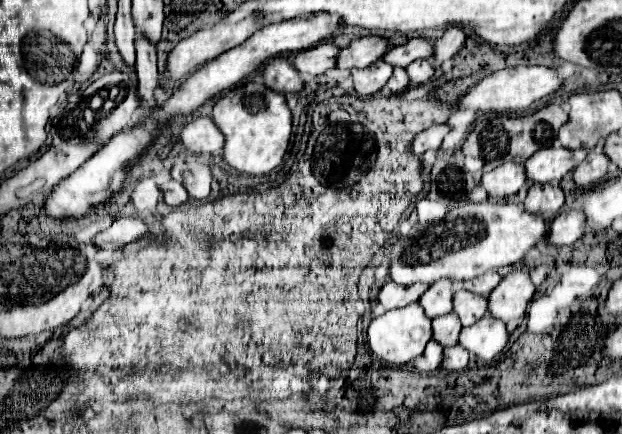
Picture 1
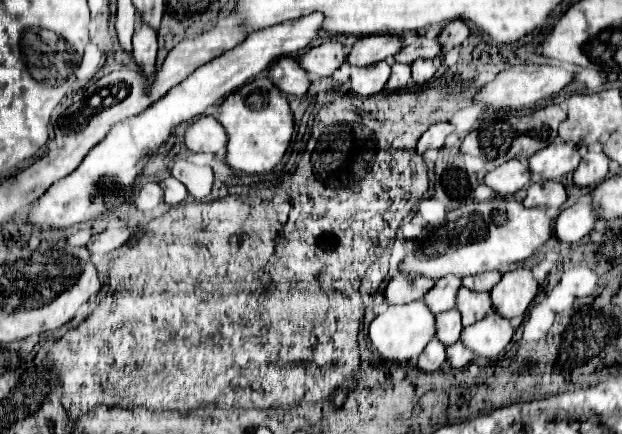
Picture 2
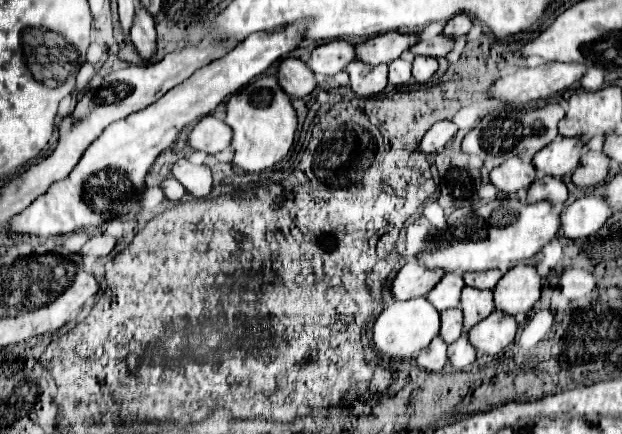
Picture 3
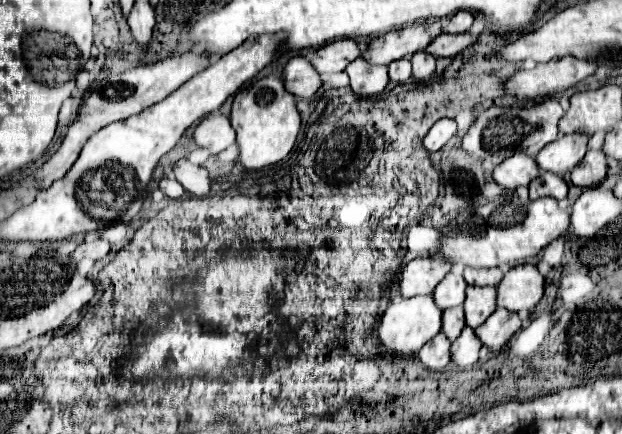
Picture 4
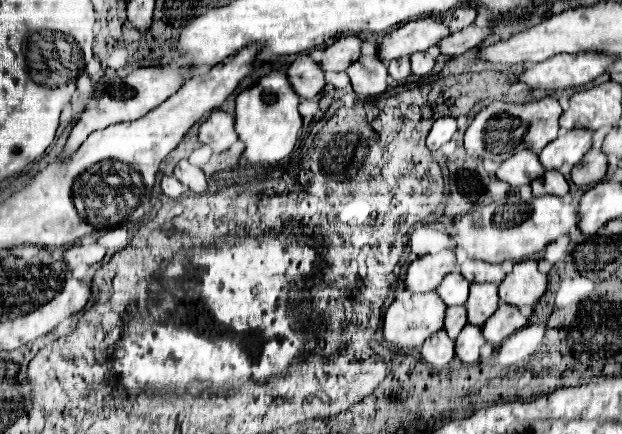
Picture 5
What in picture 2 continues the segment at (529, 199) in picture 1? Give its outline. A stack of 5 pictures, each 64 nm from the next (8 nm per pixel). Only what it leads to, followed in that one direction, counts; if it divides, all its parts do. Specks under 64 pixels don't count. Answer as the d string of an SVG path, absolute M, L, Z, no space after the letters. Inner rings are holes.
M536 182L528 188L528 196L524 198L526 208L560 208L566 202L566 190L558 182Z

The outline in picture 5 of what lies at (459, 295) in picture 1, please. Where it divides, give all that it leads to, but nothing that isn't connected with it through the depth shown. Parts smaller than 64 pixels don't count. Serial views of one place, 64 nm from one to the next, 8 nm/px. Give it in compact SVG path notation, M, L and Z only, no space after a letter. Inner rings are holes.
M472 284L466 302L468 324L482 326L498 308L498 284Z

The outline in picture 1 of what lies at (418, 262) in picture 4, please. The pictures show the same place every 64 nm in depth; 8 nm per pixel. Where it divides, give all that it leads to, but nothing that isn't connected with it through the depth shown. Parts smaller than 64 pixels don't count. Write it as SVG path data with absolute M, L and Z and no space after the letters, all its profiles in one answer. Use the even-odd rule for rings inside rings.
M386 284L378 292L378 302L384 306L384 310L404 308L406 304L418 302L420 296L428 290L428 284L412 284L412 286L398 286L398 284Z

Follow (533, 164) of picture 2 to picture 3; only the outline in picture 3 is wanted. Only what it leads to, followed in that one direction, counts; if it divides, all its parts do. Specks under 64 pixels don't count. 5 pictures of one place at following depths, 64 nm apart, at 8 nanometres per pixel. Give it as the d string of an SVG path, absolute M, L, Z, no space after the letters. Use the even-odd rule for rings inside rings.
M558 138L536 152L532 164L540 174L560 178L578 168L582 146L584 144L580 138ZM518 156L506 160L498 168L490 172L490 184L494 184L498 190L510 194L520 188L528 188L536 178L536 170L530 162L520 160Z

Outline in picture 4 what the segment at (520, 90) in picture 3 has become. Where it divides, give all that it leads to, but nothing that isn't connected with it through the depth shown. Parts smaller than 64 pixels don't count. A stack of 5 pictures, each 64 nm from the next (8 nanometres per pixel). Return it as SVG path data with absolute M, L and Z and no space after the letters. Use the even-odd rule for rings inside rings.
M576 58L540 62L532 70L518 70L502 84L502 90L516 98L548 96L552 92L576 86L580 80L592 76L594 70L596 70L594 62Z

